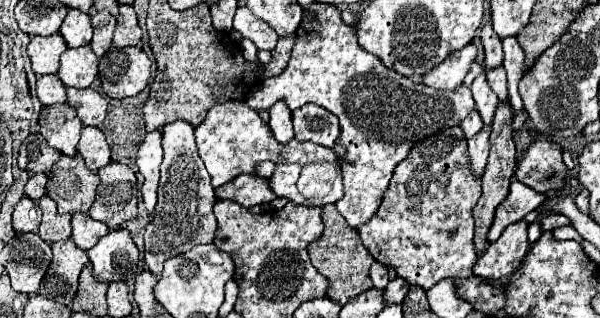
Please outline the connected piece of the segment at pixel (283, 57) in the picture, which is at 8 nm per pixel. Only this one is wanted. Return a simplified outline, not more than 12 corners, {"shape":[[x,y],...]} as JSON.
{"shape":[[285,35],[271,51],[265,77],[279,75],[291,57],[297,35]]}

